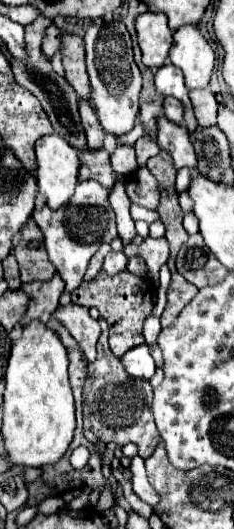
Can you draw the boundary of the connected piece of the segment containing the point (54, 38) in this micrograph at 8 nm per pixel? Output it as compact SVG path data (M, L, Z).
M49 25L47 33L43 37L43 53L51 59L61 47L61 31L57 29L57 25Z

